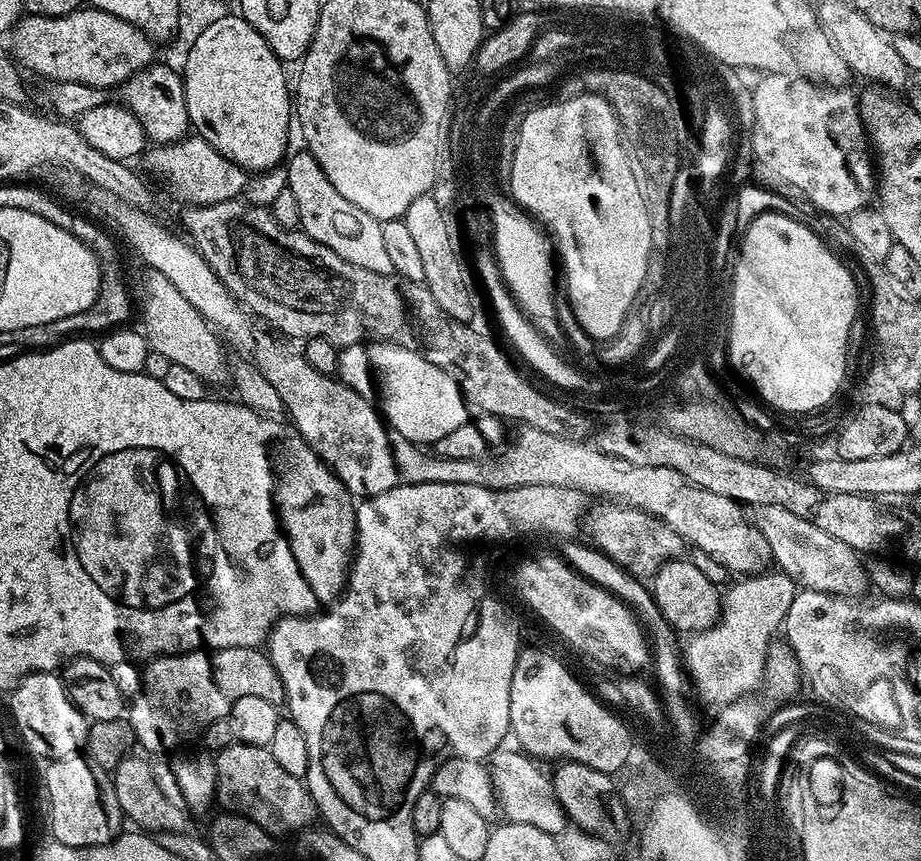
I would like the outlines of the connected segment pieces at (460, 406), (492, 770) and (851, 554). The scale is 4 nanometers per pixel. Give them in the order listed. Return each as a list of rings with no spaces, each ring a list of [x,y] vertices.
[[[383,342],[355,344],[340,352],[338,376],[343,383],[358,390],[358,394],[375,397],[388,427],[402,434],[402,438],[411,444],[434,446],[438,438],[469,423],[470,405],[460,393],[454,378],[438,370],[438,366],[426,362],[426,358],[414,350]]]
[[[523,751],[492,753],[487,765],[492,784],[496,787],[498,808],[503,819],[513,824],[534,826],[538,830],[546,830],[546,834],[559,837],[564,827],[569,827],[568,815],[562,810],[558,798],[554,794],[551,775],[539,768],[537,761]]]
[[[751,505],[750,519],[762,538],[766,538],[775,567],[795,580],[801,589],[809,588],[829,592],[831,596],[853,598],[863,597],[867,593],[864,591],[869,591],[865,561],[861,553],[846,546],[846,542],[830,538],[826,530],[818,530],[818,526],[806,522],[806,518],[798,518],[798,514],[790,514],[790,510],[785,510],[782,506]]]

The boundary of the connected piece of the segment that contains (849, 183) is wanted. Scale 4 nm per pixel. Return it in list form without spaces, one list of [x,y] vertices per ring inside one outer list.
[[[769,72],[761,75],[759,79],[760,81],[755,81],[752,89],[754,95],[756,95],[757,116],[755,128],[756,146],[752,149],[752,152],[758,154],[759,159],[767,161],[772,168],[776,169],[776,172],[780,172],[781,176],[785,176],[785,181],[790,182],[791,185],[800,186],[805,190],[808,190],[814,186],[811,184],[824,184],[824,194],[822,193],[822,208],[825,213],[828,211],[832,216],[846,218],[858,210],[869,207],[869,205],[873,203],[874,193],[878,188],[878,180],[874,175],[874,160],[870,155],[870,141],[864,130],[864,121],[860,118],[860,106],[858,103],[857,93],[855,91],[853,93],[847,92],[847,87],[844,86],[833,86],[823,82],[817,82],[815,80],[807,80],[801,76],[787,76],[781,72]]]

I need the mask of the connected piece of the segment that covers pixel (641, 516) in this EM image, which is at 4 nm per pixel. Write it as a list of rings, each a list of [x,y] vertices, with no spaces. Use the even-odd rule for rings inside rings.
[[[604,506],[587,513],[582,528],[588,531],[587,539],[595,547],[608,555],[618,567],[644,582],[655,576],[656,571],[666,562],[679,560],[685,555],[686,545],[682,537],[674,534],[670,526],[666,526],[658,518],[637,508],[623,506]]]

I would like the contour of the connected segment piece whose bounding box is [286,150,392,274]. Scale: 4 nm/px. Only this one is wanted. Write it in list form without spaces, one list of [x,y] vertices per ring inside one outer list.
[[[306,150],[299,151],[296,153],[293,151],[287,157],[286,169],[287,187],[290,194],[294,194],[294,198],[298,201],[298,218],[303,232],[314,238],[314,242],[322,242],[322,246],[334,250],[338,258],[346,258],[346,262],[354,266],[362,266],[362,270],[374,270],[378,274],[391,273],[390,258],[382,239],[381,221],[358,210],[354,202],[342,198],[342,194],[334,190],[330,178],[326,178],[322,166],[318,166],[316,159]]]

